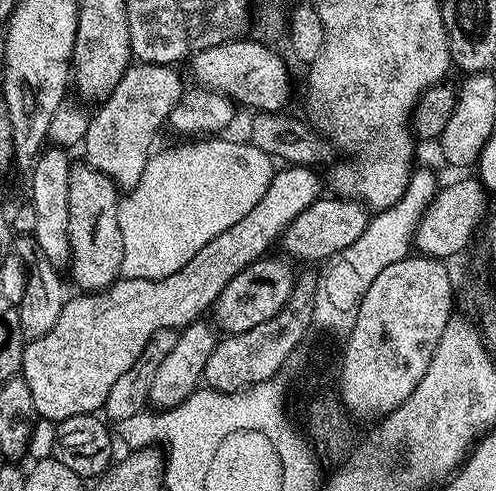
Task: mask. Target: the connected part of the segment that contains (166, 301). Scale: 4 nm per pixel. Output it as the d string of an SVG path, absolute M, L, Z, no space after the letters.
M284 165L281 167L281 171L279 168L273 174L270 189L266 189L266 193L262 193L262 201L258 201L258 205L254 205L254 209L250 209L250 213L246 213L246 217L242 217L242 221L238 221L238 225L230 225L230 229L226 229L226 233L218 233L218 237L214 237L214 241L210 241L210 245L202 245L202 249L198 253L194 253L194 257L190 257L190 261L186 261L186 265L182 265L182 269L178 269L178 273L170 273L170 277L162 277L161 279L125 279L121 277L107 291L76 293L73 299L71 296L65 302L62 313L58 313L58 321L54 325L54 329L50 329L50 333L46 333L46 337L38 337L25 342L20 370L26 385L30 385L30 397L34 397L34 409L39 418L59 421L66 417L78 417L79 415L91 415L99 412L103 408L106 397L110 397L110 389L118 382L118 377L122 377L122 373L126 373L126 369L130 369L130 365L134 365L134 361L138 361L138 357L142 357L142 349L146 349L146 345L150 341L150 337L154 337L154 333L183 329L199 320L204 315L202 314L203 311L207 307L209 310L215 304L216 298L222 293L222 289L226 289L226 285L230 285L230 281L234 281L234 277L238 277L238 273L242 273L242 269L246 269L251 263L257 263L258 260L265 258L271 252L268 250L275 243L277 246L278 240L283 236L284 230L292 224L294 217L298 217L298 213L302 213L304 209L310 209L310 205L314 205L314 201L321 198L322 195L320 179L315 175L317 172L311 166Z

